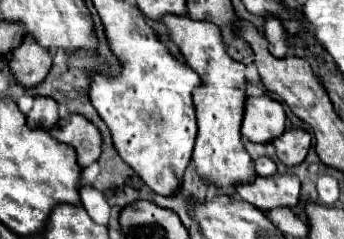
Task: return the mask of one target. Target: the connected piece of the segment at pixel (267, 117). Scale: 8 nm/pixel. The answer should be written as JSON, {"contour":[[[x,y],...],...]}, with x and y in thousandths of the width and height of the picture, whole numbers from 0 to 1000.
{"contour":[[[785,393],[721,402],[703,502],[709,577],[721,577],[727,594],[779,603],[826,544],[831,544],[831,477],[808,418],[797,418]]]}

